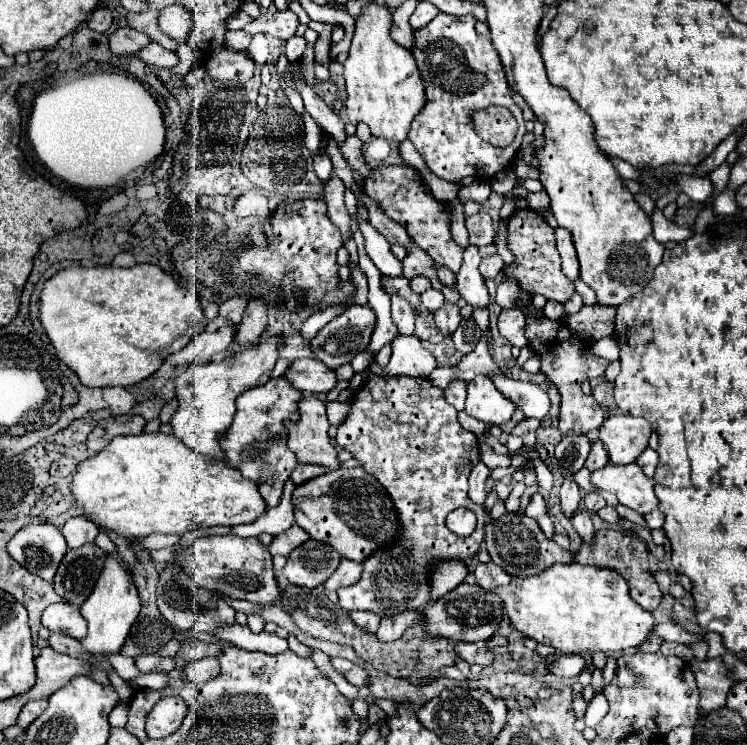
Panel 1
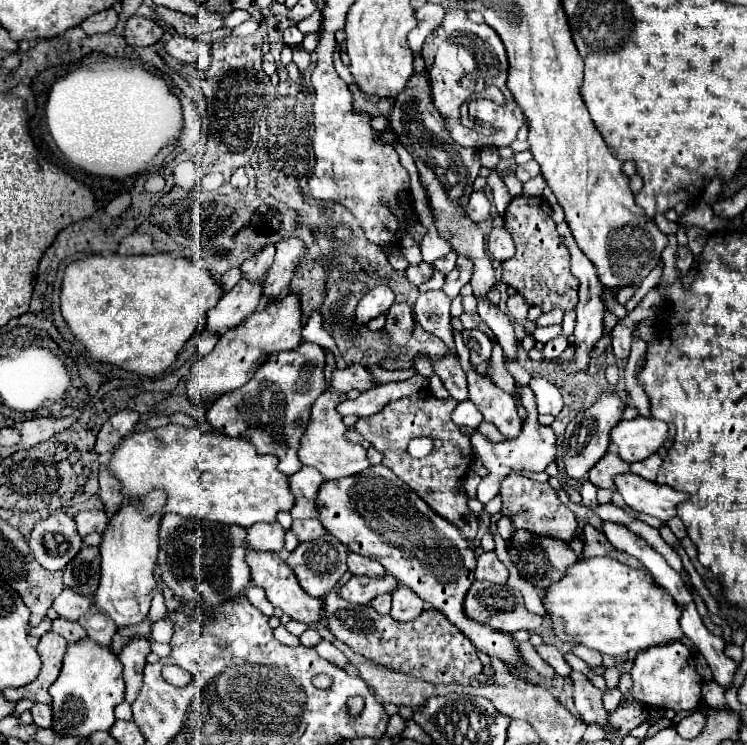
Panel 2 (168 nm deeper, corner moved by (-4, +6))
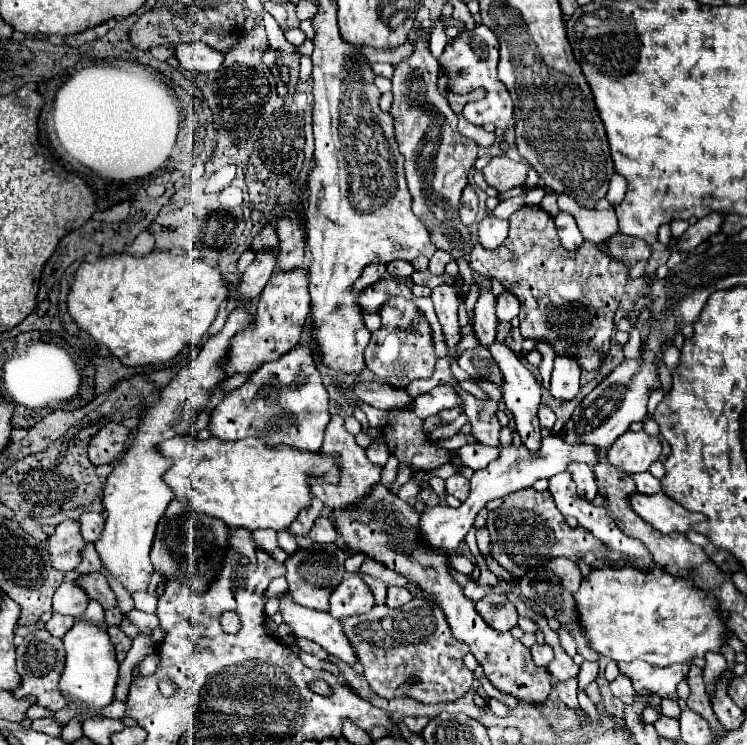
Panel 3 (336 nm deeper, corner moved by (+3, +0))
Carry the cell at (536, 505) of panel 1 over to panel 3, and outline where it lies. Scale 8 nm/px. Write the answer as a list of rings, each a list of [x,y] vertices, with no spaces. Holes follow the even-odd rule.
[[[525,488],[505,496],[499,510],[489,510],[485,528],[491,536],[491,556],[517,580],[529,570],[529,566],[539,566],[541,562],[549,562],[553,558],[569,558],[579,562],[589,552],[609,552],[609,548],[589,530],[583,530],[581,526],[571,528],[565,522],[561,512],[557,512],[549,490],[537,492],[533,488]]]

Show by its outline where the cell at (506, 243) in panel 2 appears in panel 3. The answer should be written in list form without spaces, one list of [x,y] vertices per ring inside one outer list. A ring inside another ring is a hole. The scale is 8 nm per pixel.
[[[485,216],[479,222],[479,244],[485,248],[499,248],[507,236],[507,230],[509,230],[509,220]]]

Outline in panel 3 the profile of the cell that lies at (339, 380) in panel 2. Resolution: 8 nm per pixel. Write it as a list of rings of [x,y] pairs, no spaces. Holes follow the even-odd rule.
[[[361,382],[353,392],[361,402],[379,410],[413,410],[413,398],[407,390],[393,388],[389,384]]]

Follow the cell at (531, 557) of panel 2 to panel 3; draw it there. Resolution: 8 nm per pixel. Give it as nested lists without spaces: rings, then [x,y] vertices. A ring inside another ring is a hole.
[[[551,560],[549,564],[545,566],[539,566],[539,568],[533,568],[529,570],[521,580],[519,580],[519,586],[521,586],[521,594],[525,598],[529,598],[531,602],[535,602],[543,614],[547,618],[555,618],[563,628],[567,628],[573,636],[575,636],[575,644],[577,644],[577,652],[585,658],[585,660],[599,660],[599,654],[591,648],[591,644],[585,640],[583,632],[581,632],[581,626],[579,626],[579,616],[577,616],[577,604],[573,600],[573,594],[577,592],[579,584],[581,584],[581,572],[577,568],[577,564],[573,564],[571,560]]]

